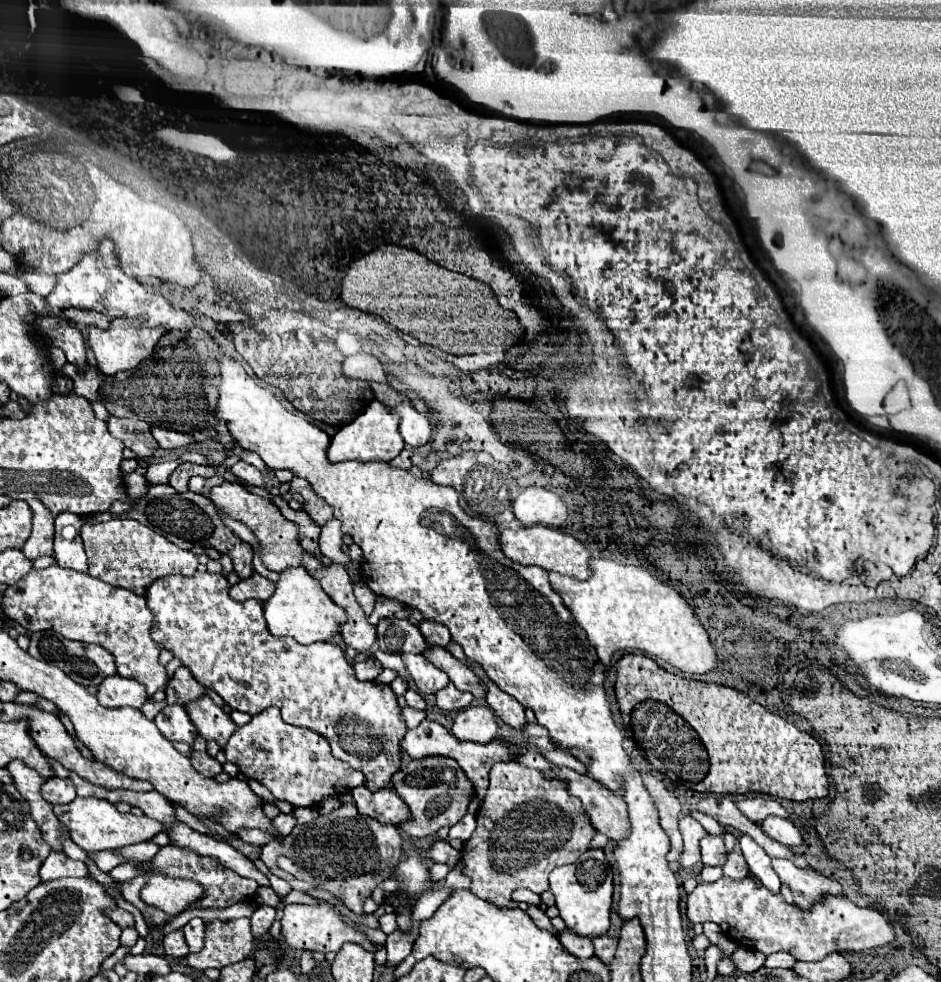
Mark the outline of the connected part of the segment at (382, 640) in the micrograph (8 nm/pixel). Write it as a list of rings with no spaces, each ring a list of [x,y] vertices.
[[[383,620],[379,626],[379,646],[383,652],[391,654],[423,654],[427,650],[427,642],[417,626],[413,626],[409,620]]]

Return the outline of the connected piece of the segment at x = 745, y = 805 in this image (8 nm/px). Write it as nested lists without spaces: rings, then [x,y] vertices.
[[[747,796],[737,802],[737,808],[753,822],[761,822],[767,816],[789,818],[789,812],[777,800],[771,800],[769,796]]]

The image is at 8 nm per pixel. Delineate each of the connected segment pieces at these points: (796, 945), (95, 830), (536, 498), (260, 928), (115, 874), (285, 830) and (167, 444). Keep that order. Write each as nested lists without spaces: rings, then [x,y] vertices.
[[[751,876],[739,882],[731,878],[721,878],[713,884],[701,882],[689,894],[687,918],[693,924],[719,924],[743,948],[755,948],[763,954],[789,952],[801,962],[815,962],[831,952],[861,952],[887,946],[895,940],[893,926],[879,910],[859,908],[845,896],[825,896],[811,910],[801,910],[787,904],[781,894],[771,894],[765,886],[759,886]]]
[[[75,798],[71,804],[57,804],[53,806],[53,812],[57,814],[59,822],[67,826],[71,840],[81,846],[85,852],[97,852],[97,850],[113,850],[113,848],[123,848],[139,842],[147,842],[159,832],[163,832],[161,822],[147,818],[147,816],[133,816],[121,814],[115,804],[99,798]]]
[[[541,486],[525,488],[513,502],[513,512],[523,526],[543,524],[557,528],[567,518],[565,502],[555,492],[545,490]]]
[[[259,906],[251,916],[251,932],[253,932],[253,936],[261,938],[263,934],[267,934],[273,920],[275,920],[275,908]]]
[[[121,864],[121,866],[111,870],[111,878],[117,880],[117,882],[123,882],[123,880],[129,880],[129,878],[135,878],[135,876],[137,876],[137,870],[131,864]]]
[[[291,812],[291,814],[279,814],[275,820],[273,820],[273,826],[281,832],[281,836],[287,836],[291,830],[293,830],[293,826],[297,824],[297,820],[295,820],[295,814]]]
[[[153,426],[153,436],[159,442],[159,446],[163,450],[175,450],[175,448],[187,448],[189,444],[197,442],[193,436],[181,434],[181,432],[173,432],[173,430],[165,430],[165,428],[155,428]]]

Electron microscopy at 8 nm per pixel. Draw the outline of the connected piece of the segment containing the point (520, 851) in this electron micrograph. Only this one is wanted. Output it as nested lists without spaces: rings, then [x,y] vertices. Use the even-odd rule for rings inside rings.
[[[497,762],[489,774],[489,788],[477,812],[475,834],[465,842],[461,860],[465,862],[463,874],[471,878],[471,892],[499,908],[511,908],[511,892],[515,888],[529,888],[541,894],[549,888],[549,874],[561,864],[573,864],[589,848],[595,830],[585,814],[581,800],[567,792],[563,778],[549,778],[541,770],[521,766],[519,762]]]

